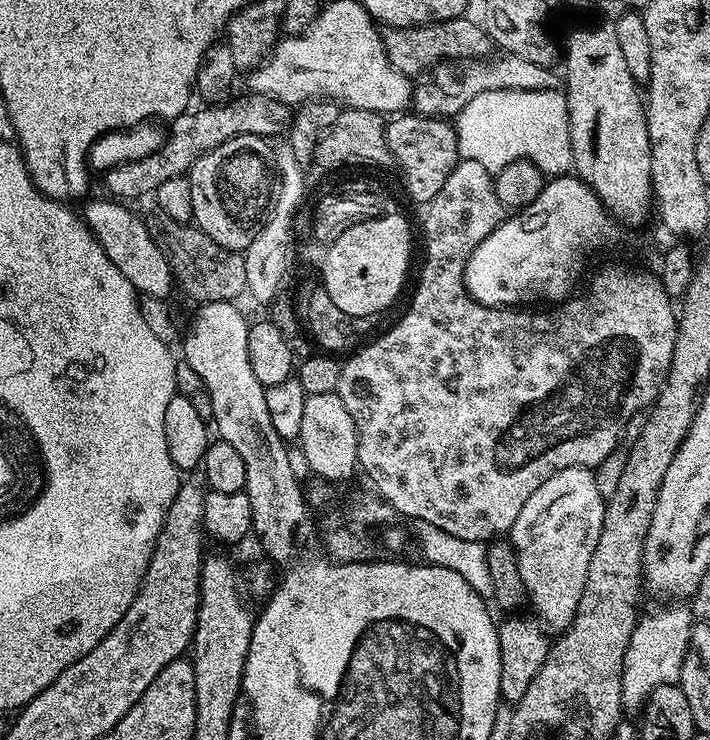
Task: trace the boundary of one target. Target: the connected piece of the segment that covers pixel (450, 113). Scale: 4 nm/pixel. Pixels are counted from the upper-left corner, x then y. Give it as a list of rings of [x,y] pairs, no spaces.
[[[501,51],[487,58],[473,58],[456,62],[441,62],[428,69],[415,81],[412,90],[411,107],[421,116],[454,118],[478,94],[490,90],[556,90],[562,80],[555,76],[555,71],[527,58],[518,58],[518,54]]]

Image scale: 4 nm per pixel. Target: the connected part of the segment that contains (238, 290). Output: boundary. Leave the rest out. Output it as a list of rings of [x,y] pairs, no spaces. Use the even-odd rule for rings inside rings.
[[[152,210],[149,216],[143,217],[143,221],[146,230],[150,230],[150,238],[158,242],[158,250],[166,254],[179,291],[181,288],[200,304],[236,302],[240,295],[243,297],[247,293],[246,262],[241,253],[218,246],[218,242],[214,242],[214,238],[207,236],[195,223],[174,222],[170,214],[159,210]]]

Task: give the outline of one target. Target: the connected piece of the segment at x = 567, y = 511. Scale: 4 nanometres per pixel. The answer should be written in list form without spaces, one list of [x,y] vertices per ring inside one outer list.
[[[567,468],[558,470],[534,494],[530,494],[526,506],[522,506],[510,533],[510,543],[518,558],[518,570],[522,570],[522,582],[527,603],[532,603],[535,615],[549,633],[564,632],[574,622],[582,590],[586,586],[586,574],[590,570],[590,557],[598,546],[598,534],[602,534],[604,505],[606,501],[598,494],[598,482],[594,482],[591,468]]]

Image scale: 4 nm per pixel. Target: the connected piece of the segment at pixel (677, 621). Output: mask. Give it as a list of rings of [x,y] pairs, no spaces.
[[[668,602],[665,608],[656,608],[639,617],[634,634],[630,634],[630,646],[626,646],[626,658],[622,666],[622,706],[624,712],[639,713],[648,696],[658,686],[680,683],[682,662],[688,653],[694,621],[692,609],[684,602]]]

